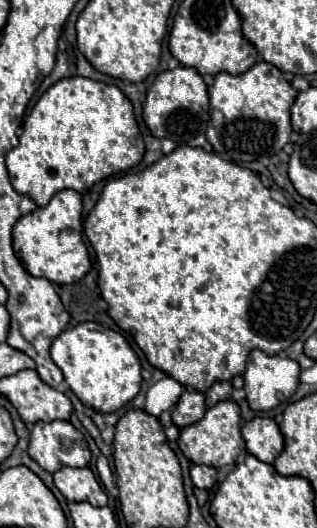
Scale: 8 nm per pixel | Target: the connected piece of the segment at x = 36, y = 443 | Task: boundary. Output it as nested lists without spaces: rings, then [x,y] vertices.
[[[37,421],[31,429],[29,455],[49,473],[63,467],[87,467],[91,461],[87,441],[83,449],[83,433],[69,421]]]

